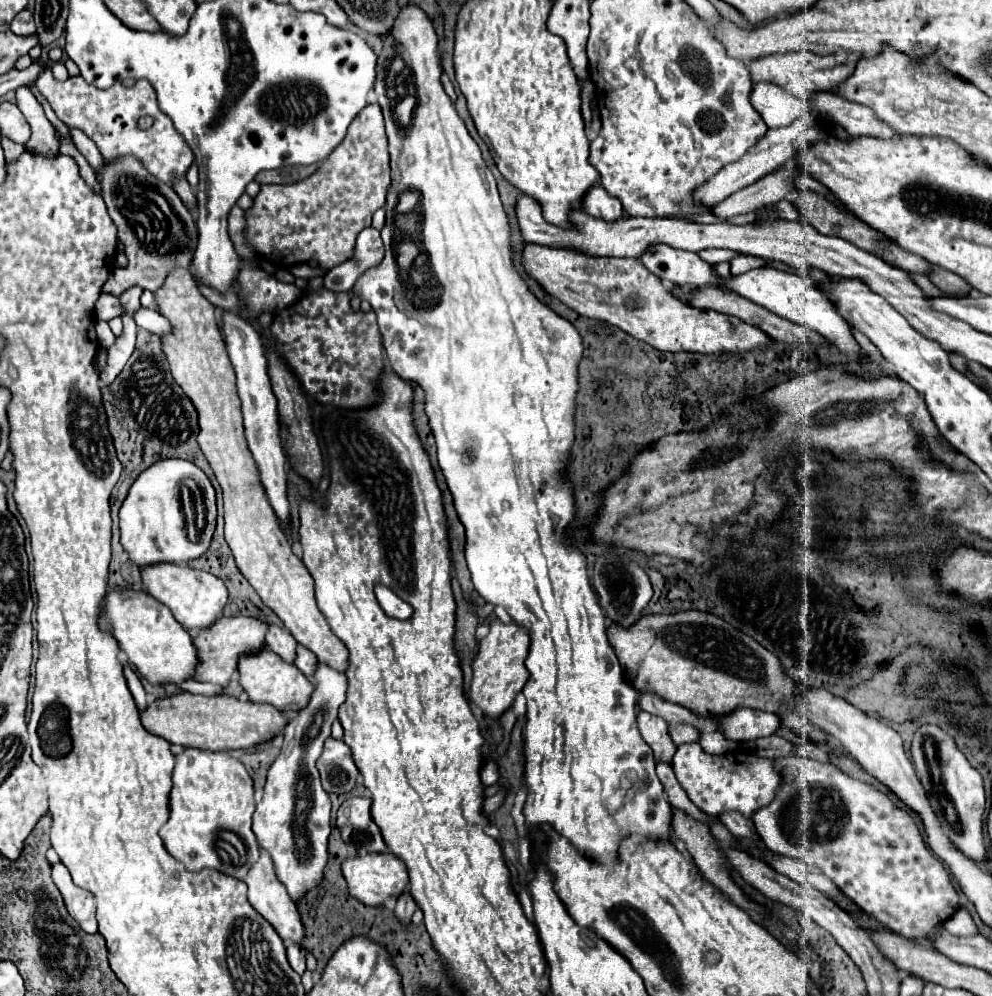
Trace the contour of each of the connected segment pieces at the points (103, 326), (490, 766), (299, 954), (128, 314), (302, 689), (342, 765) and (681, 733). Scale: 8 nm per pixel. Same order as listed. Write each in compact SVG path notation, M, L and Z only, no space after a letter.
M97 321L97 339L101 347L109 347L115 341L115 335L111 333L107 321Z
M486 761L481 767L480 775L483 786L485 788L491 786L495 784L500 777L498 766L494 761Z
M289 945L287 947L287 959L289 959L289 965L293 967L293 971L303 975L303 971L305 971L305 951L301 947Z
M131 287L131 289L127 289L119 299L121 299L121 307L125 309L123 313L125 315L121 315L121 321L123 323L135 323L133 321L133 313L139 309L139 297L141 297L141 287Z
M267 647L257 653L243 655L239 663L239 675L241 675L239 683L247 691L253 703L269 703L279 711L287 711L287 709L301 711L303 707L307 707L311 699L311 691L315 691L313 683L295 665L285 663L273 651L267 651Z
M327 739L321 759L317 761L321 783L327 793L349 793L355 787L359 769L351 755L351 749L337 739Z
M671 723L669 733L671 733L671 739L673 739L675 745L691 743L691 741L697 741L697 737L699 737L699 731L695 727L687 727L687 725L681 725L681 723Z

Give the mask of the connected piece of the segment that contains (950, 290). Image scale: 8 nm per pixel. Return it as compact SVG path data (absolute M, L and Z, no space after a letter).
M931 265L929 279L947 295L969 295L971 291L971 287L959 275L943 271L941 267L935 267L935 265Z

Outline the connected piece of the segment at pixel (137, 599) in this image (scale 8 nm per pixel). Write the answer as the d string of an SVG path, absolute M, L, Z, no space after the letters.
M119 589L115 593L109 591L101 627L111 629L119 647L127 653L129 663L135 665L137 673L151 685L179 687L183 681L195 677L199 657L189 633L175 621L171 611L151 595L135 593L131 589Z

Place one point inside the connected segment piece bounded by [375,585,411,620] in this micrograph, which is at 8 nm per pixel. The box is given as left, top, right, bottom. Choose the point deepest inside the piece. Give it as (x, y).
(390, 603)

